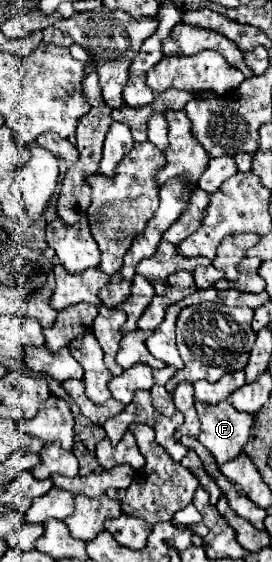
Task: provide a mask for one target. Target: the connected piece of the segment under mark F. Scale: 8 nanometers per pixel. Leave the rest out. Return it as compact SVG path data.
M196 401L196 411L202 423L198 441L214 455L218 465L244 453L244 443L254 423L252 415L236 411L228 401L216 405Z

